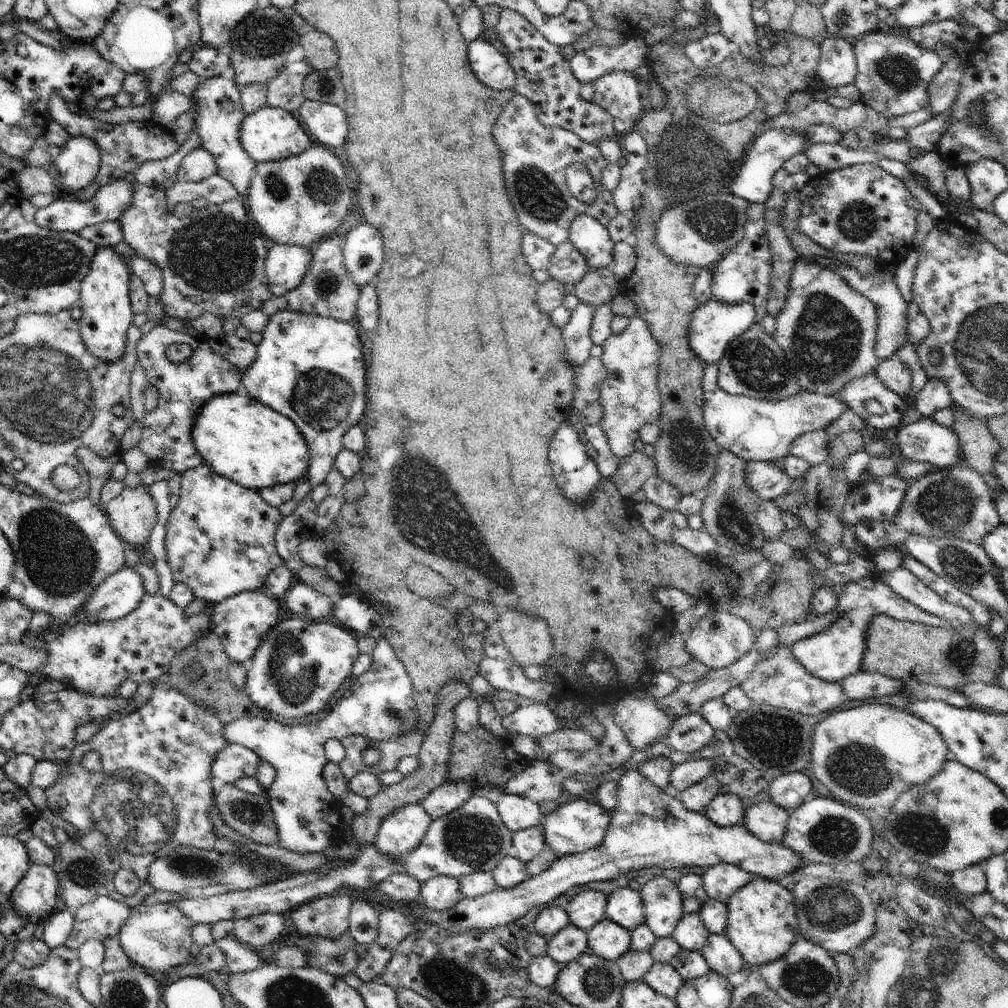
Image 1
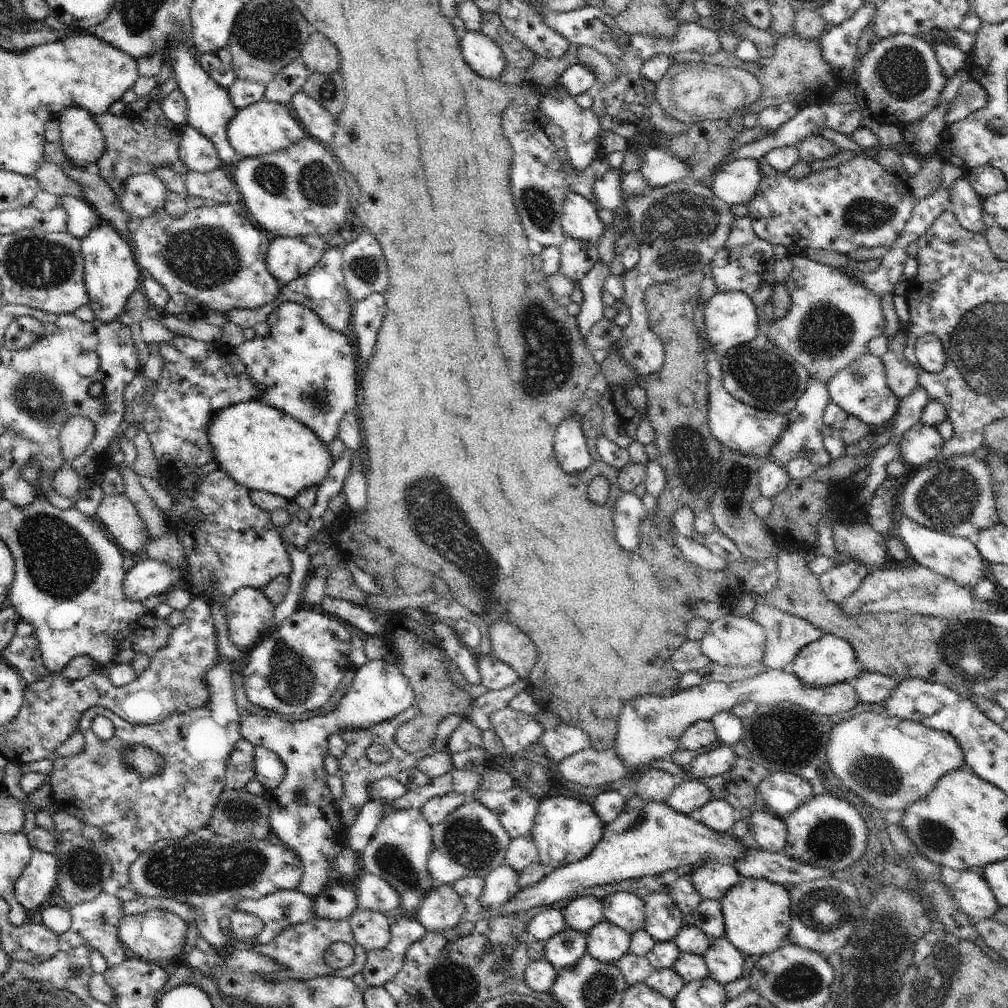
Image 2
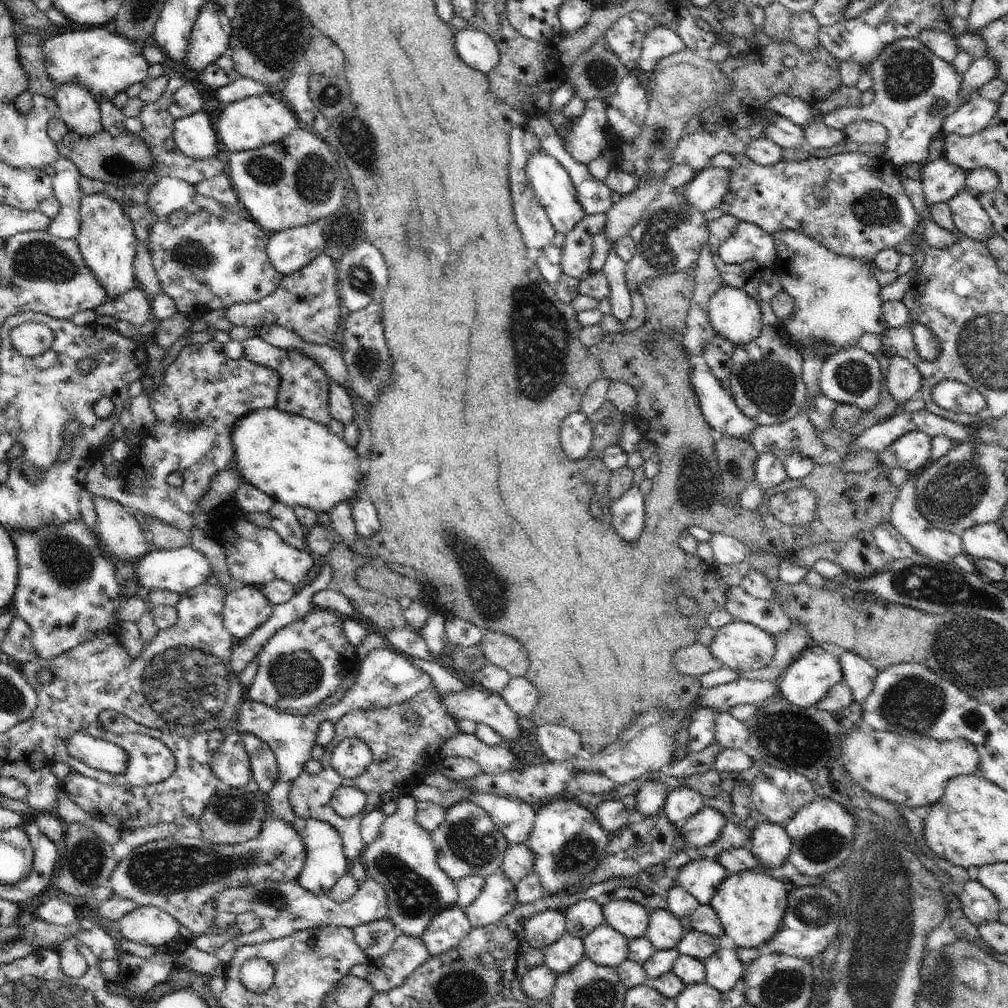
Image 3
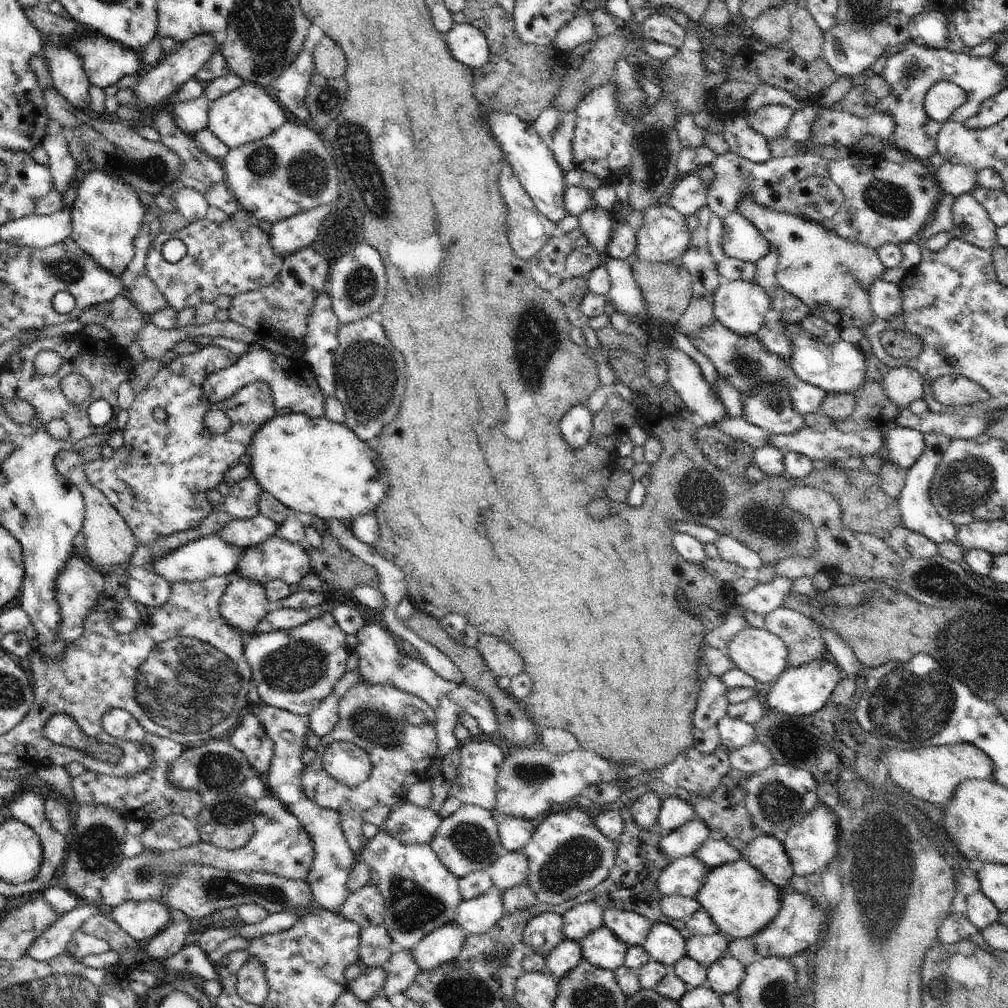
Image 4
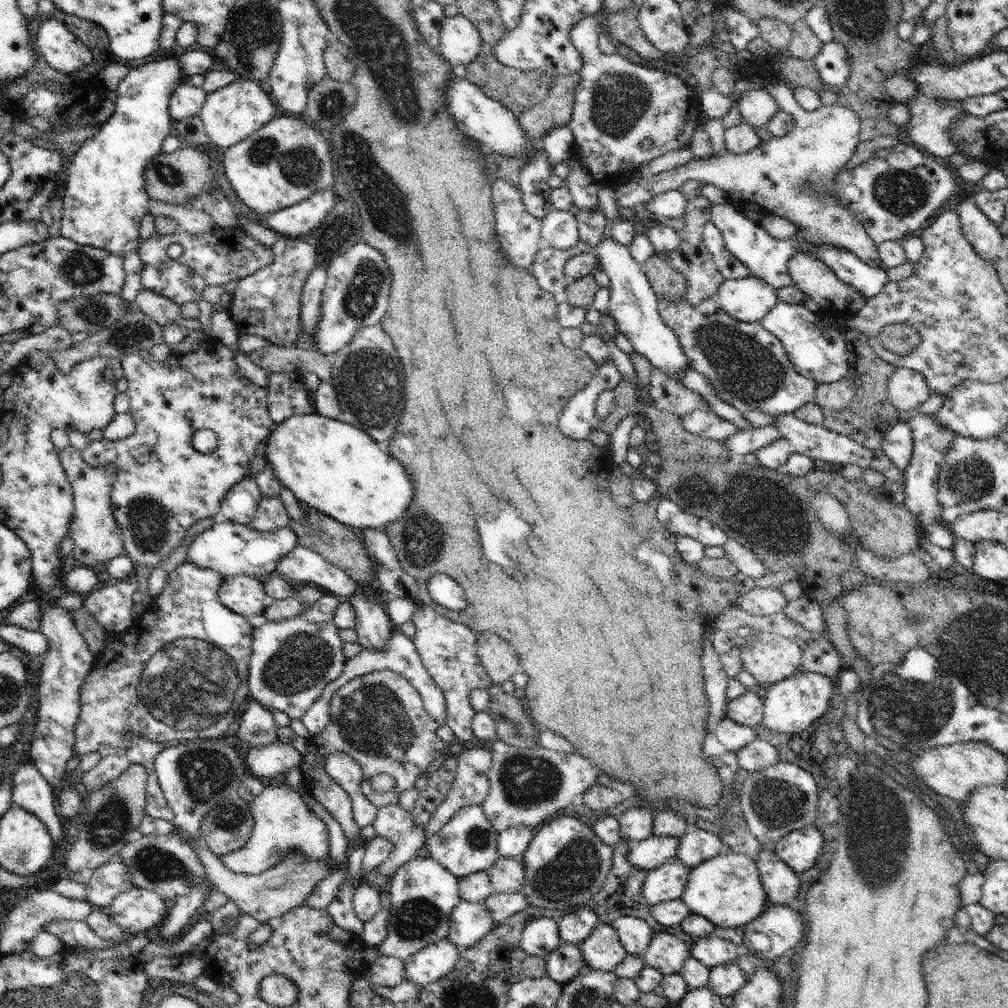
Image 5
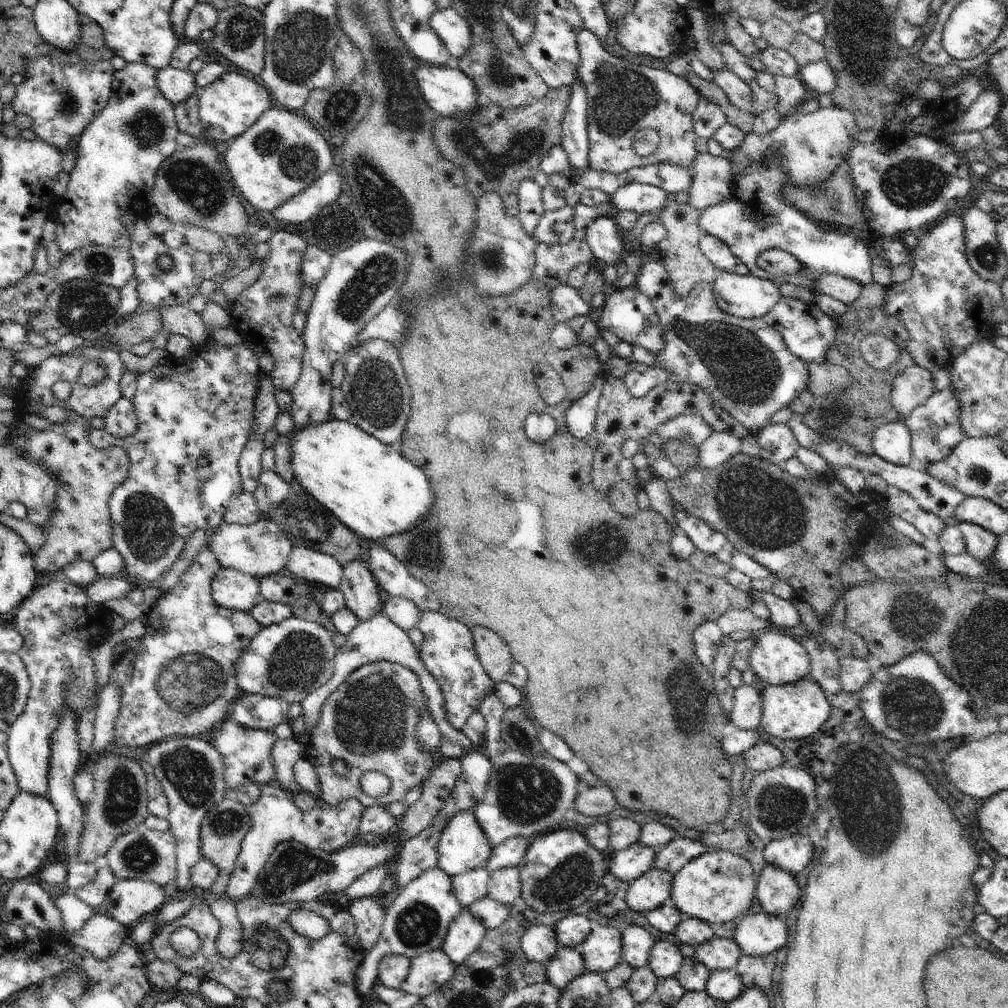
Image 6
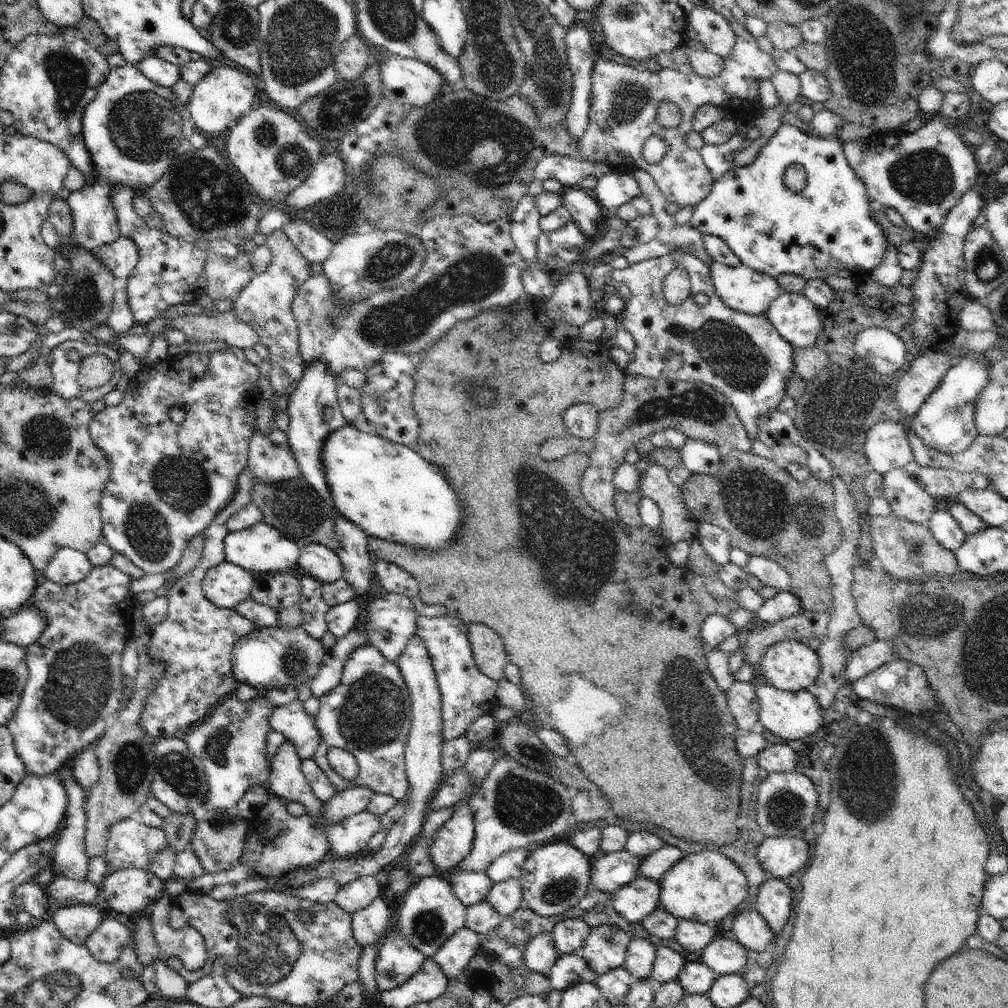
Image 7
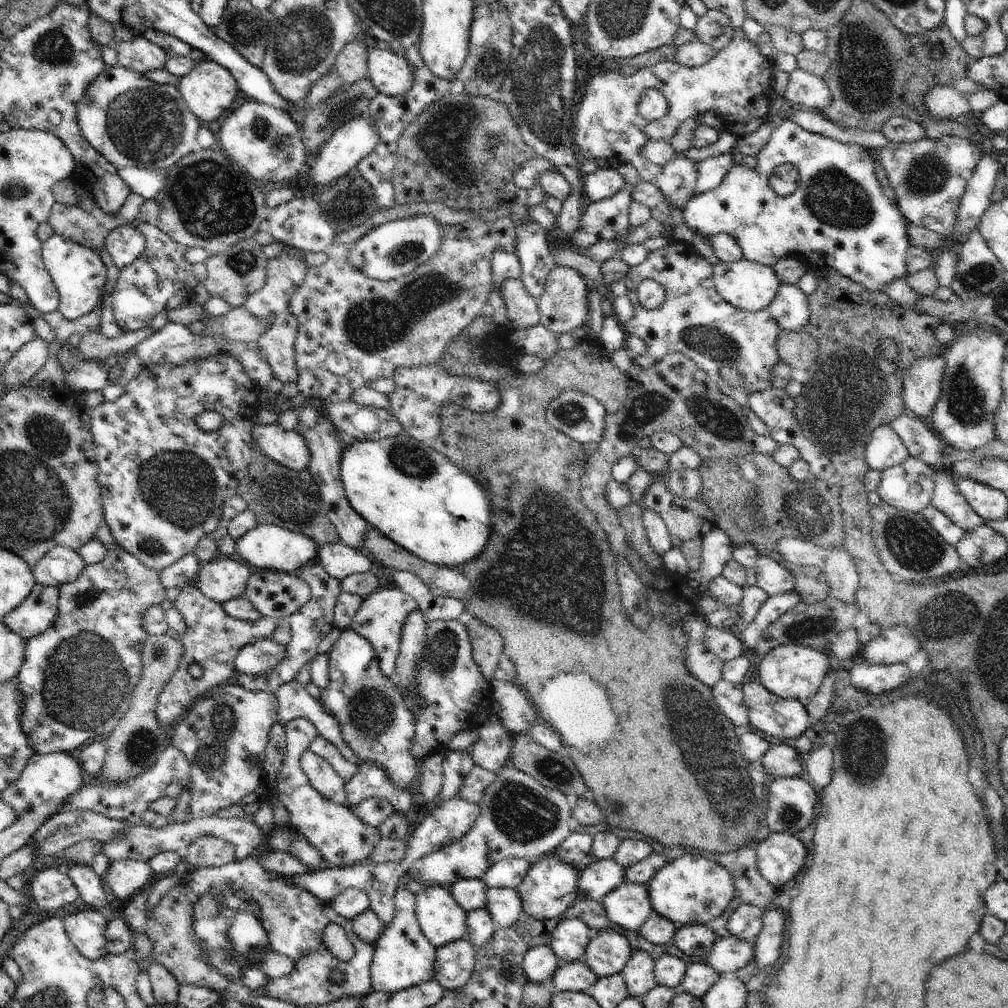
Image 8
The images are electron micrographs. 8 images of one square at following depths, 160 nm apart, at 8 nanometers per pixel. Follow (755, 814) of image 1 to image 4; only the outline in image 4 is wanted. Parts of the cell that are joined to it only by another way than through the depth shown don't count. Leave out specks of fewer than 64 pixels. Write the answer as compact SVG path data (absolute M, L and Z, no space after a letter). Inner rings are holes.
M760 834L751 842L744 858L759 870L773 885L788 890L788 880L792 878L793 868L783 842L772 835Z

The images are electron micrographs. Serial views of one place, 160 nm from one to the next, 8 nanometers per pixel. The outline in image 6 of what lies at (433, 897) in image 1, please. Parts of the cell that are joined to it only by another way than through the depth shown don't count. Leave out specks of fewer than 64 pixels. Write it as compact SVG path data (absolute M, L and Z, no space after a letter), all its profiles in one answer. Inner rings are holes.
M441 948L423 952L411 958L406 980L399 988L423 999L448 982L457 965Z

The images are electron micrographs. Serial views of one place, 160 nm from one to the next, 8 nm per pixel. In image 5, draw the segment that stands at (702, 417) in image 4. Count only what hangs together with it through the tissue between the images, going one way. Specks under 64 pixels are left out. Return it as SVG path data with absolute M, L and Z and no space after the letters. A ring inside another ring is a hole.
M611 236L602 239L593 252L597 255L598 269L604 270L610 279L606 314L613 318L617 332L627 336L633 344L633 350L648 358L653 367L663 370L672 380L681 383L680 378L689 368L689 360L680 346L679 338L665 325L657 311L659 300L642 266L632 258L629 247L617 243Z

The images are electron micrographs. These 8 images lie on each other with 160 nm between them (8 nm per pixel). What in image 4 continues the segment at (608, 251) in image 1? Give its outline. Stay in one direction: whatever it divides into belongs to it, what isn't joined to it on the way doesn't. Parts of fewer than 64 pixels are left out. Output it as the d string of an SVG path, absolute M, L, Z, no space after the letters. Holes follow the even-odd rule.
M506 111L492 112L488 118L492 134L498 138L508 162L514 166L514 174L532 199L536 208L548 220L558 224L565 216L570 215L564 204L564 193L568 188L564 181L565 170L556 162L554 151L549 147L546 138L542 138L531 123L523 121L514 113Z

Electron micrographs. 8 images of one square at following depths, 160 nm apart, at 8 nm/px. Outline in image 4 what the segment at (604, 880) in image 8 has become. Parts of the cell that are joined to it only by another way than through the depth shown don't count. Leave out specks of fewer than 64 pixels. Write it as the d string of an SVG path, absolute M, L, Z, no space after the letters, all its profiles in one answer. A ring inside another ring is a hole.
M702 819L689 820L660 839L661 851L673 860L694 855L706 841L710 840L710 831L710 827Z

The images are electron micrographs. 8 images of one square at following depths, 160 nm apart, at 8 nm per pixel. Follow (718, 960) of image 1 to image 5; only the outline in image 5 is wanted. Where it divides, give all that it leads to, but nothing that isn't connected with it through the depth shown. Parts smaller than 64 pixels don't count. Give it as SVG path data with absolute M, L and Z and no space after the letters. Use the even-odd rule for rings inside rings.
M735 961L710 968L707 987L720 998L734 996L747 981L746 973Z

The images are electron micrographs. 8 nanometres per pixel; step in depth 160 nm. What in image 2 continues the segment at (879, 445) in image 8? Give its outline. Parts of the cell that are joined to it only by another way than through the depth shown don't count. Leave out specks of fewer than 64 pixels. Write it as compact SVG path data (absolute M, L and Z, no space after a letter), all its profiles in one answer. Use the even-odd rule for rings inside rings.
M918 421L901 436L900 459L916 468L924 468L938 456L946 444L937 427Z

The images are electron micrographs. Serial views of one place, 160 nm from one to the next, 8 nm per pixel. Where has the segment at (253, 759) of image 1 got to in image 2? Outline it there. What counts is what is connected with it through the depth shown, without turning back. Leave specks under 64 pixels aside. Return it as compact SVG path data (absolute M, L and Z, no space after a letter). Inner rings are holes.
M240 739L234 745L225 768L225 786L228 789L245 789L254 779L253 758L255 746L246 739Z

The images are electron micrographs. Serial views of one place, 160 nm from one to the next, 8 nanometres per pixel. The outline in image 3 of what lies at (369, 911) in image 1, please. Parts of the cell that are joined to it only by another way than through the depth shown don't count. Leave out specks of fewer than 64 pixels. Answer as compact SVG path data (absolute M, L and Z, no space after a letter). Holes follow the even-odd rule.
M386 918L364 923L353 929L356 944L370 959L377 959L388 954L399 933L395 924Z

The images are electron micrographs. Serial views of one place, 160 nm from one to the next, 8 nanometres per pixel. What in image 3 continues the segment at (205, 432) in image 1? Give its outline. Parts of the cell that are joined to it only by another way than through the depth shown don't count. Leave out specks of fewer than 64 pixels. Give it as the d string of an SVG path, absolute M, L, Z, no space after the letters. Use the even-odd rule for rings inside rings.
M275 407L266 410L256 410L252 414L246 414L244 418L238 418L238 422L232 428L232 444L234 444L234 458L232 458L232 461L236 462L235 470L238 470L238 474L242 476L242 482L252 484L252 486L258 488L258 490L264 492L267 496L270 496L276 503L284 504L290 509L300 506L300 508L310 508L310 510L314 510L317 514L320 512L329 513L338 502L348 500L348 502L353 503L358 498L358 495L363 492L363 487L367 480L366 466L363 466L362 458L358 456L355 448L350 448L344 442L342 437L332 434L328 426L324 426L324 424L319 424L318 422L314 422L314 420L309 420L307 417L302 417L298 414L280 411Z

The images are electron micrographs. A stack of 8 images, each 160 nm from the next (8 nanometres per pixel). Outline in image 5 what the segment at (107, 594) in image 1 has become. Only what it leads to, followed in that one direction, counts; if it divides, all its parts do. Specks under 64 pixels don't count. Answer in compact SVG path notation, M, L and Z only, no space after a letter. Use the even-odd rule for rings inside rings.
M225 521L199 534L189 544L185 560L198 568L212 569L221 577L245 574L267 579L274 575L280 559L296 545L296 533L288 525L273 531L257 531L240 523Z

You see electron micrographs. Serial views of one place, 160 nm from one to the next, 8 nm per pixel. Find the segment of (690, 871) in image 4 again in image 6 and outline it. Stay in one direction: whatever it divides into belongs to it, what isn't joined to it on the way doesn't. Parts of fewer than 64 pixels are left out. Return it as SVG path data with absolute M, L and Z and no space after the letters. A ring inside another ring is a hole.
M650 869L631 882L626 902L635 911L647 913L671 900L674 875L662 869Z

